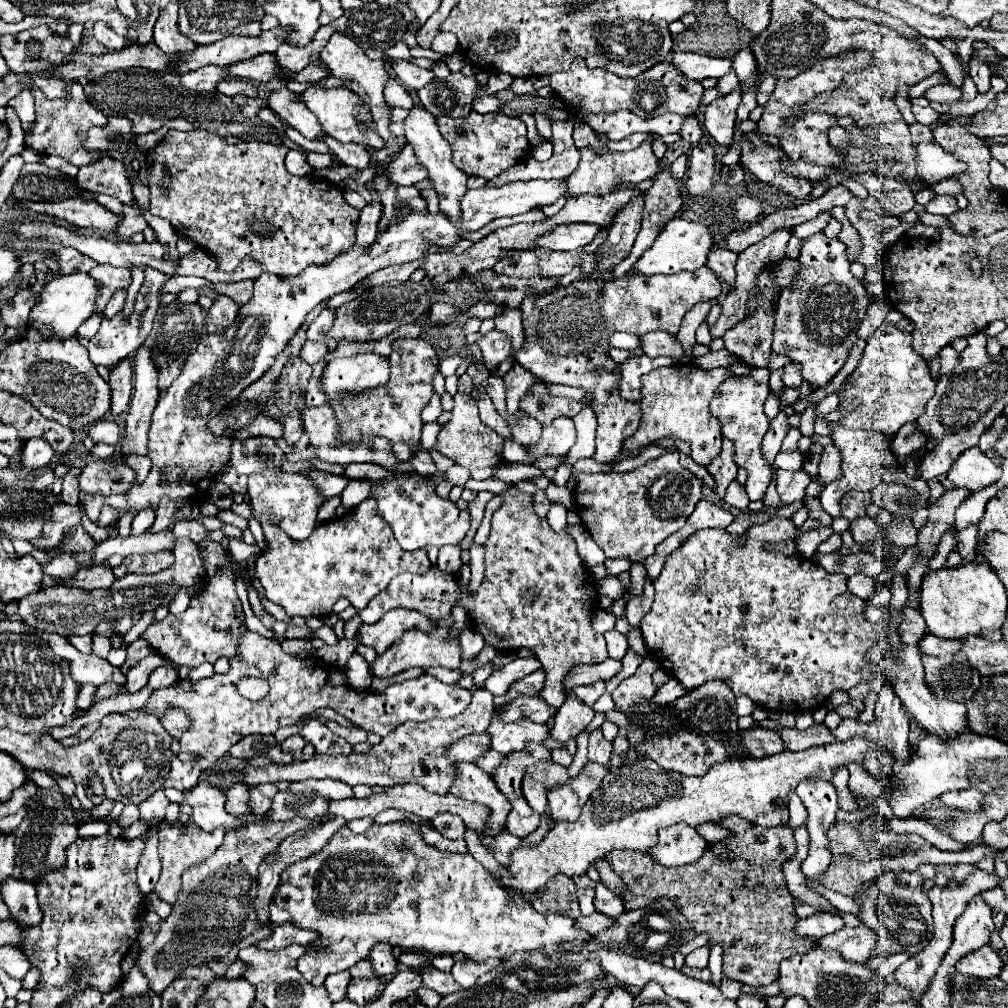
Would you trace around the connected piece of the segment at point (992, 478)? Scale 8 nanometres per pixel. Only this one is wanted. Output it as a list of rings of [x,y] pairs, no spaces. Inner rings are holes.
[[[979,446],[965,450],[948,473],[938,476],[938,480],[947,490],[969,488],[973,492],[995,484],[999,478],[1001,478],[1001,468],[991,458],[987,458],[979,450]]]

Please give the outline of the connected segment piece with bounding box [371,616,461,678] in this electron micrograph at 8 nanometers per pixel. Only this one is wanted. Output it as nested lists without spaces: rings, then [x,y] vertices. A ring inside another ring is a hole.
[[[449,616],[447,620],[443,620],[443,624],[431,624],[429,632],[423,632],[419,628],[407,630],[403,632],[405,636],[399,638],[385,654],[381,654],[373,664],[371,664],[371,674],[377,678],[389,678],[395,676],[403,670],[415,668],[415,666],[445,666],[445,668],[459,668],[461,664],[461,646],[459,646],[459,638],[451,638],[449,630],[453,626],[453,618]]]

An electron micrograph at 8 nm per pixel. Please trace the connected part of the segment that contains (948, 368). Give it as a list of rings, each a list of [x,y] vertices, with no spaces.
[[[953,346],[943,348],[943,352],[941,352],[941,370],[939,370],[939,374],[941,374],[941,376],[951,374],[951,372],[955,370],[955,366],[957,366],[957,360],[959,360],[959,352],[957,352]]]

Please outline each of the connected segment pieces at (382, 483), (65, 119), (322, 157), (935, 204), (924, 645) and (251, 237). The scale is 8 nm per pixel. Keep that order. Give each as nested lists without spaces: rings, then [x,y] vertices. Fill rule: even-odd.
[[[409,472],[405,478],[397,480],[375,480],[371,486],[371,496],[377,500],[377,512],[393,528],[397,542],[405,550],[417,550],[425,546],[455,546],[469,530],[469,512],[459,510],[449,498],[441,498],[435,486],[423,476]]]
[[[73,84],[69,88],[69,96],[67,98],[59,98],[59,100],[49,100],[39,90],[33,92],[33,98],[35,98],[37,122],[35,122],[33,130],[31,130],[31,136],[27,138],[27,146],[29,148],[35,148],[37,152],[41,152],[45,156],[49,156],[49,154],[61,156],[61,158],[69,160],[75,166],[85,166],[89,162],[93,164],[95,160],[101,160],[107,154],[107,152],[89,152],[87,148],[83,148],[83,140],[87,138],[89,128],[93,128],[93,126],[105,128],[107,126],[107,116],[103,112],[95,110],[87,102],[83,86]]]
[[[305,152],[305,160],[309,162],[311,168],[315,170],[321,170],[321,168],[331,168],[333,162],[331,162],[331,156],[327,154],[313,154],[313,152]]]
[[[935,196],[925,204],[925,212],[929,214],[941,214],[941,216],[951,216],[959,210],[955,196]]]
[[[927,634],[927,636],[919,642],[921,652],[923,652],[923,654],[929,654],[929,656],[955,654],[961,646],[963,646],[963,640],[943,640],[943,638],[937,638],[937,636],[933,636],[933,634]]]
[[[171,130],[147,158],[151,214],[169,220],[179,236],[195,240],[203,250],[215,254],[223,270],[233,270],[245,256],[251,256],[263,264],[265,272],[275,272],[281,276],[299,274],[311,264],[331,262],[337,254],[353,246],[359,210],[345,202],[343,190],[337,184],[319,180],[317,176],[299,178],[289,174],[285,168],[287,152],[289,148],[285,144],[243,142],[229,146],[217,134],[207,130]],[[165,172],[171,176],[171,190],[167,198],[157,194]]]

